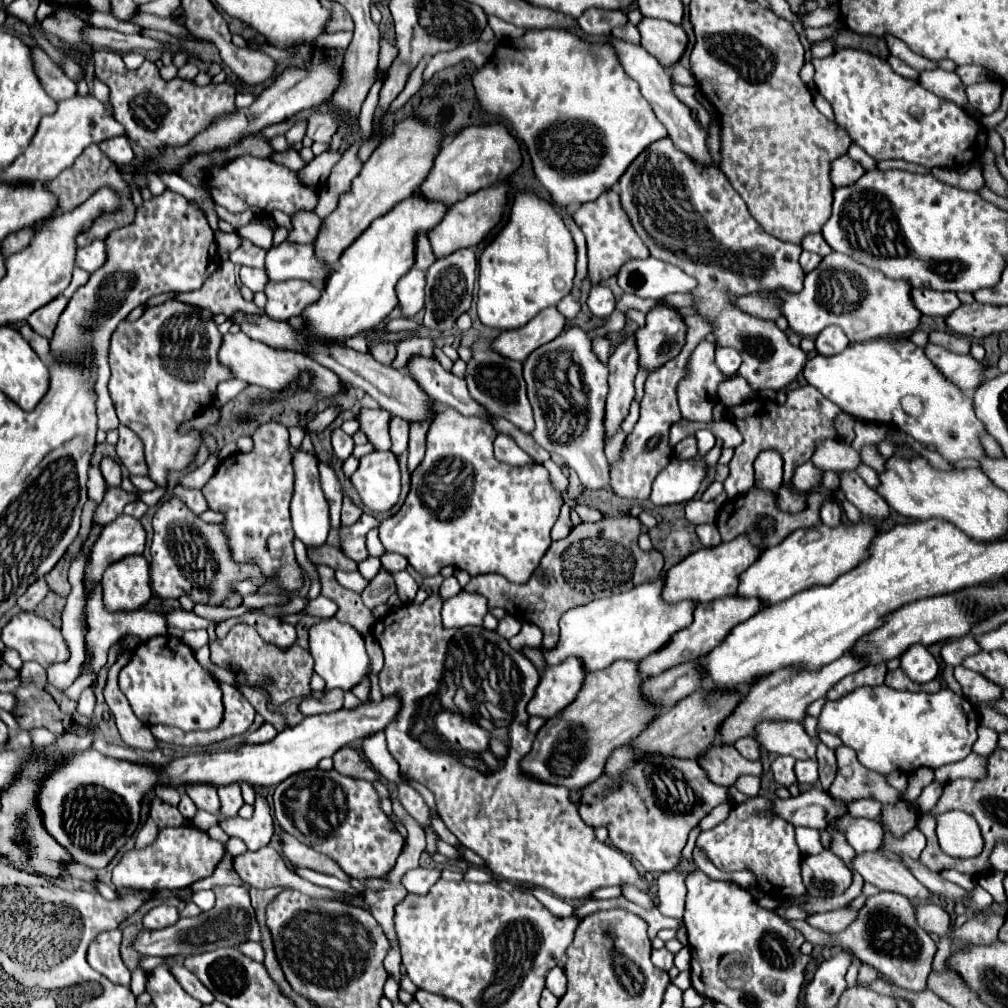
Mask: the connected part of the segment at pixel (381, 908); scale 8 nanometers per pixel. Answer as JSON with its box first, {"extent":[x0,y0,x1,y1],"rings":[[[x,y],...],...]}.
{"extent":[365,886,407,948],"rings":[[[387,886],[383,892],[365,892],[365,902],[369,904],[369,912],[377,918],[377,922],[385,930],[391,942],[391,948],[399,948],[399,940],[393,928],[393,912],[395,912],[395,906],[405,896],[407,896],[405,888],[395,888],[395,886]]]}

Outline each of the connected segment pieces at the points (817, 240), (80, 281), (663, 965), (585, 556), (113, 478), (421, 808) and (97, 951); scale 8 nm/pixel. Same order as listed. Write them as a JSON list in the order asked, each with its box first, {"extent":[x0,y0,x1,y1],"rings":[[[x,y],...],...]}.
[{"extent":[803,234,833,256],"rings":[[[809,234],[803,238],[803,250],[809,252],[817,252],[819,256],[827,256],[833,248],[829,248],[829,244],[825,244],[825,238],[821,234]]]},{"extent":[65,268,89,298],"rings":[[[75,268],[73,270],[73,278],[71,278],[71,282],[69,282],[69,286],[65,288],[65,296],[67,298],[71,298],[71,294],[79,288],[79,286],[83,286],[83,284],[87,284],[87,280],[89,280],[89,272],[85,272],[83,268]]]},{"extent":[651,948,673,970],"rings":[[[653,948],[651,950],[651,962],[661,968],[661,970],[671,970],[673,968],[673,954],[667,948]]]},{"extent":[465,516,663,648],"rings":[[[633,516],[605,518],[595,524],[583,522],[575,526],[567,538],[551,544],[527,584],[517,586],[499,574],[481,574],[473,576],[465,590],[485,596],[489,608],[505,608],[505,612],[517,620],[539,626],[543,630],[545,648],[553,648],[557,644],[557,622],[569,608],[587,604],[597,594],[613,596],[643,582],[657,580],[663,572],[663,556],[657,550],[643,552],[637,544],[637,536],[639,520]]]},{"extent":[101,456,123,486],"rings":[[[105,456],[101,460],[101,472],[103,472],[103,476],[105,476],[109,486],[121,486],[121,478],[123,478],[121,476],[121,468],[111,456]]]},{"extent":[397,784,429,826],"rings":[[[399,784],[397,786],[397,798],[403,804],[403,808],[421,824],[421,826],[429,826],[429,808],[425,804],[425,800],[421,798],[419,792],[415,792],[411,786],[407,784]]]},{"extent":[87,930,131,986],"rings":[[[111,930],[111,932],[101,932],[91,944],[87,952],[87,962],[91,968],[101,972],[105,978],[109,978],[115,984],[125,984],[129,986],[131,976],[127,966],[123,964],[121,952],[121,930]]]}]

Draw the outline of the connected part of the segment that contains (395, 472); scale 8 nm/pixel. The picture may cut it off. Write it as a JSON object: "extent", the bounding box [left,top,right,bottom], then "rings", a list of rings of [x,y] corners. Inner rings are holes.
{"extent":[351,452,401,510],"rings":[[[371,452],[359,460],[351,484],[369,510],[389,510],[401,492],[399,464],[393,452]]]}

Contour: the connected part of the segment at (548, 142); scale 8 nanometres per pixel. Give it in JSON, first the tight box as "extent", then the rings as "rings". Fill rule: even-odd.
{"extent":[471,28,667,252],"rings":[[[529,28],[519,38],[501,44],[495,54],[473,72],[471,76],[477,102],[483,112],[505,118],[513,132],[523,140],[531,156],[533,172],[543,188],[549,192],[553,204],[557,206],[561,218],[571,230],[577,252],[585,250],[585,236],[567,212],[569,204],[583,204],[597,200],[607,192],[627,170],[627,166],[655,140],[667,136],[665,126],[657,120],[649,102],[641,96],[635,80],[625,76],[621,62],[617,60],[617,50],[611,42],[593,42],[587,36],[577,36],[575,32],[561,28]],[[523,112],[535,112],[535,128],[523,118]]]}

